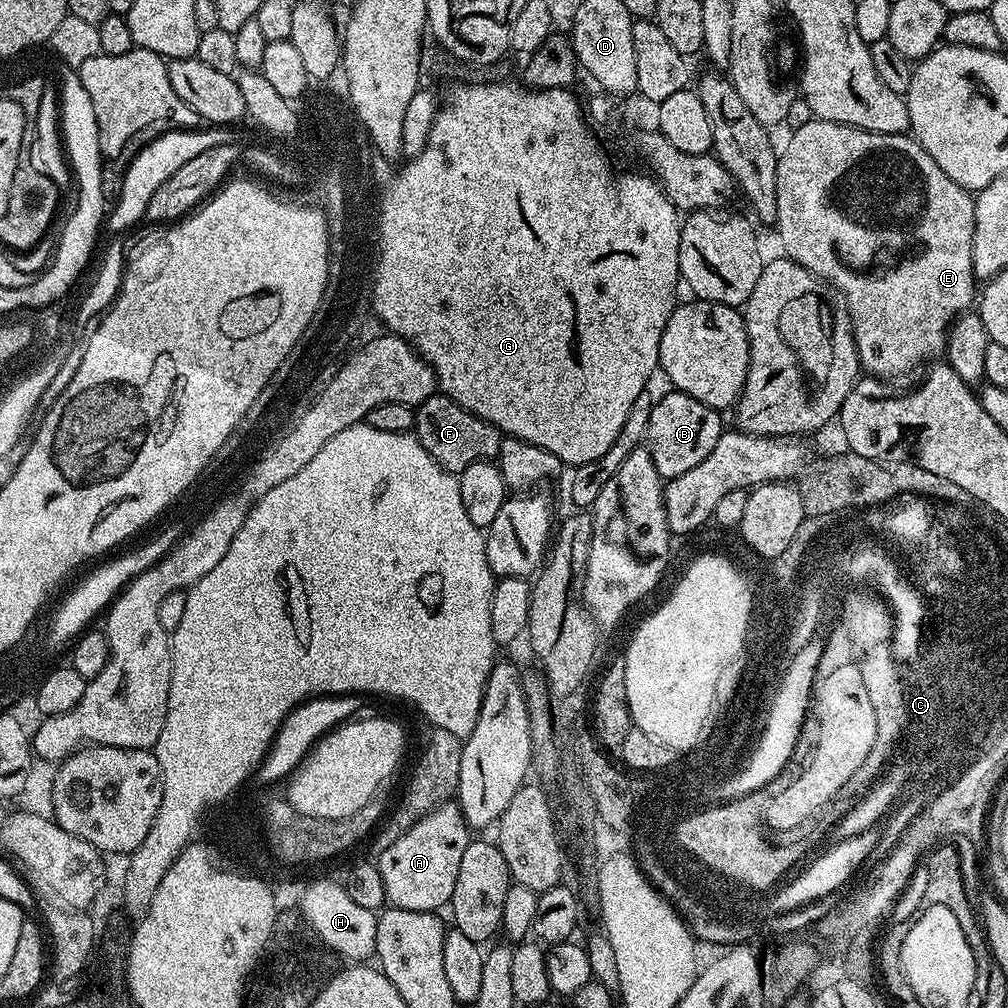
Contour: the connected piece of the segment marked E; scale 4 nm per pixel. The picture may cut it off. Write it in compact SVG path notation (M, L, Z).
M808 118L805 124L800 124L792 132L792 137L788 140L785 148L781 147L778 152L776 161L778 166L778 214L776 215L775 231L780 231L780 244L784 247L783 255L787 259L792 260L798 266L802 266L806 270L810 270L817 278L824 281L825 284L831 286L842 297L845 308L848 309L848 317L852 319L852 337L856 340L856 352L860 356L860 367L865 373L871 374L876 378L885 378L884 376L900 376L903 372L908 372L911 368L919 366L923 360L932 362L937 359L936 356L945 351L948 342L948 329L952 326L952 321L957 316L969 311L973 307L974 301L978 296L978 281L974 274L974 266L972 265L972 247L974 246L974 210L976 209L976 201L973 193L966 191L962 186L958 186L958 182L954 182L954 178L950 178L942 170L942 166L938 166L938 162L934 162L934 158L930 158L930 154L926 154L926 150L922 150L920 143L908 134L878 134L877 132L867 132L861 128L854 126L846 126L838 122L830 122L829 120L817 120Z

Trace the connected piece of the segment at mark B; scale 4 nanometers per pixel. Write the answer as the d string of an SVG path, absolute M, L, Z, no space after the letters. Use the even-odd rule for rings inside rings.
M675 390L653 403L646 447L654 458L654 470L658 470L661 481L667 482L678 478L678 474L686 474L686 470L698 466L698 462L714 450L714 442L718 442L722 431L720 416L717 409L698 402L698 398L690 398L690 394Z

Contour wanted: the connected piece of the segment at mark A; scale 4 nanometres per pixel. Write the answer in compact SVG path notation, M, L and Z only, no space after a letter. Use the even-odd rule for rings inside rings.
M459 803L440 804L426 814L378 858L385 901L394 908L419 912L436 912L443 904L445 907L454 894L458 865L469 839L470 829Z

